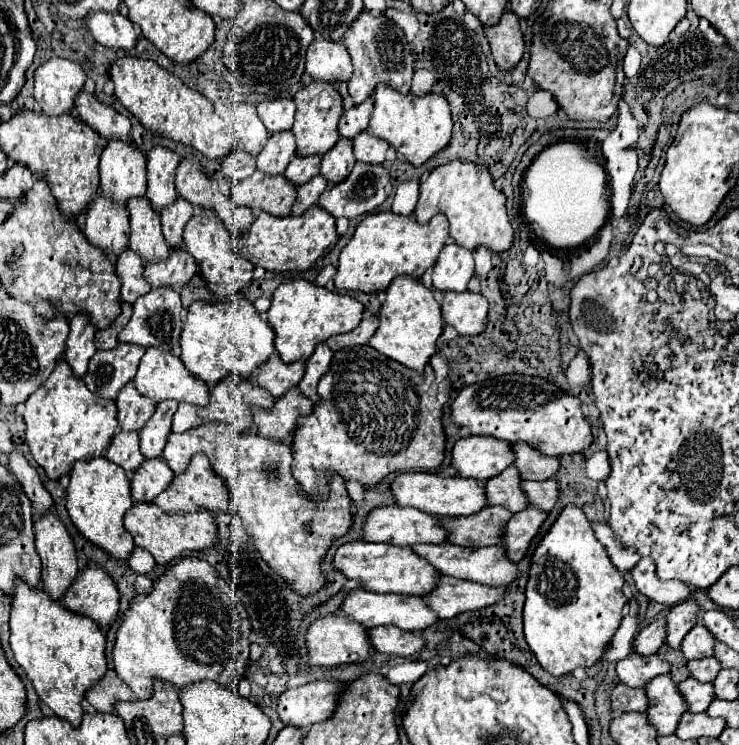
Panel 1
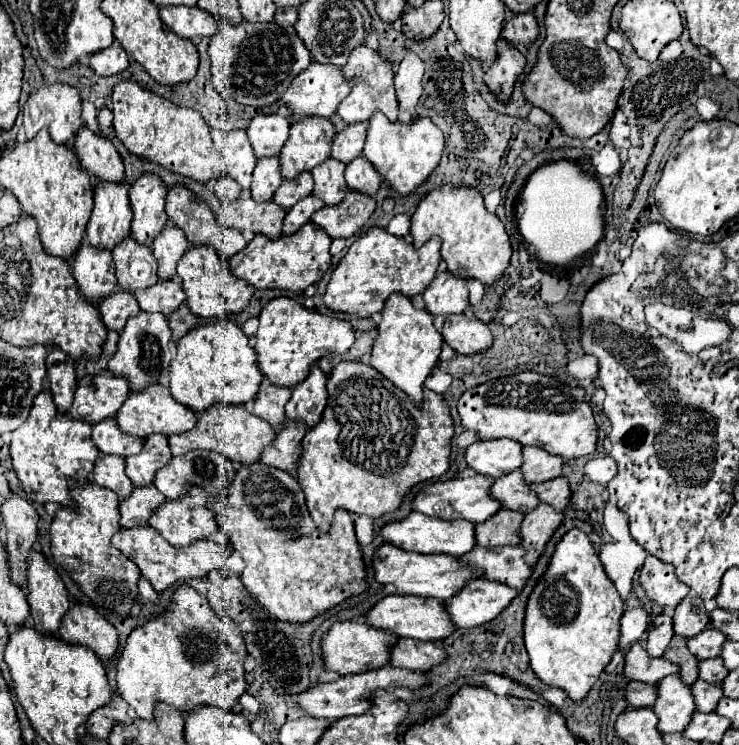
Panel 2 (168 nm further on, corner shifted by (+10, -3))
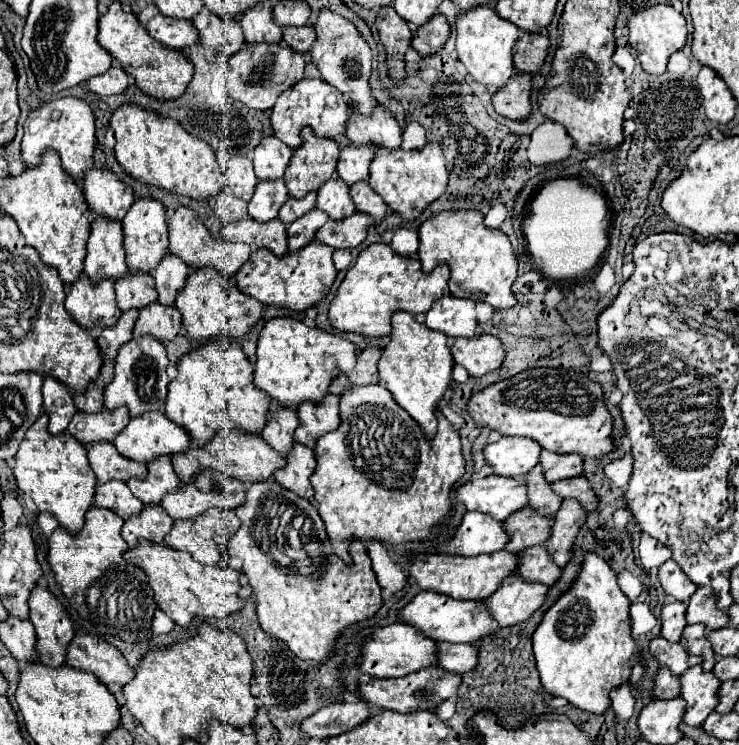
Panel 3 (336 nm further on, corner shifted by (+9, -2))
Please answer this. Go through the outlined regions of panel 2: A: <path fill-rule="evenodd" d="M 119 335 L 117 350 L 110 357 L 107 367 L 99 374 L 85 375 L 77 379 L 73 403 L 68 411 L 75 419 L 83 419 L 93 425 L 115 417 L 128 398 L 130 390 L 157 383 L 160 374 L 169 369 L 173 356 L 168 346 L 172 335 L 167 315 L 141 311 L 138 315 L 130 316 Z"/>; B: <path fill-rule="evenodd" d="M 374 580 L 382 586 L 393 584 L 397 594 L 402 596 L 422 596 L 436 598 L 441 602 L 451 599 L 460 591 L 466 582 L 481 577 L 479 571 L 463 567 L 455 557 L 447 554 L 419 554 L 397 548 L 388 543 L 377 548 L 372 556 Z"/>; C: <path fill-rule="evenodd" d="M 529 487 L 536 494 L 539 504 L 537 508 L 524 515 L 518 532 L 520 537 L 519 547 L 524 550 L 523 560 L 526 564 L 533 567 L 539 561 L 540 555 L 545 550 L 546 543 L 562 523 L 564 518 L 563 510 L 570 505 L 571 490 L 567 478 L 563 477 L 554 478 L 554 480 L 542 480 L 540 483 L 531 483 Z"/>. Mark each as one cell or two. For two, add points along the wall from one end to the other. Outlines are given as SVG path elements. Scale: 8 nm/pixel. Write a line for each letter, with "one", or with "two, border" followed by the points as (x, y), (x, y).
A: two, border (106, 367), (114, 374), (122, 375), (127, 380), (131, 389)
B: one
C: two, border (539, 503), (545, 502), (555, 511), (562, 513)

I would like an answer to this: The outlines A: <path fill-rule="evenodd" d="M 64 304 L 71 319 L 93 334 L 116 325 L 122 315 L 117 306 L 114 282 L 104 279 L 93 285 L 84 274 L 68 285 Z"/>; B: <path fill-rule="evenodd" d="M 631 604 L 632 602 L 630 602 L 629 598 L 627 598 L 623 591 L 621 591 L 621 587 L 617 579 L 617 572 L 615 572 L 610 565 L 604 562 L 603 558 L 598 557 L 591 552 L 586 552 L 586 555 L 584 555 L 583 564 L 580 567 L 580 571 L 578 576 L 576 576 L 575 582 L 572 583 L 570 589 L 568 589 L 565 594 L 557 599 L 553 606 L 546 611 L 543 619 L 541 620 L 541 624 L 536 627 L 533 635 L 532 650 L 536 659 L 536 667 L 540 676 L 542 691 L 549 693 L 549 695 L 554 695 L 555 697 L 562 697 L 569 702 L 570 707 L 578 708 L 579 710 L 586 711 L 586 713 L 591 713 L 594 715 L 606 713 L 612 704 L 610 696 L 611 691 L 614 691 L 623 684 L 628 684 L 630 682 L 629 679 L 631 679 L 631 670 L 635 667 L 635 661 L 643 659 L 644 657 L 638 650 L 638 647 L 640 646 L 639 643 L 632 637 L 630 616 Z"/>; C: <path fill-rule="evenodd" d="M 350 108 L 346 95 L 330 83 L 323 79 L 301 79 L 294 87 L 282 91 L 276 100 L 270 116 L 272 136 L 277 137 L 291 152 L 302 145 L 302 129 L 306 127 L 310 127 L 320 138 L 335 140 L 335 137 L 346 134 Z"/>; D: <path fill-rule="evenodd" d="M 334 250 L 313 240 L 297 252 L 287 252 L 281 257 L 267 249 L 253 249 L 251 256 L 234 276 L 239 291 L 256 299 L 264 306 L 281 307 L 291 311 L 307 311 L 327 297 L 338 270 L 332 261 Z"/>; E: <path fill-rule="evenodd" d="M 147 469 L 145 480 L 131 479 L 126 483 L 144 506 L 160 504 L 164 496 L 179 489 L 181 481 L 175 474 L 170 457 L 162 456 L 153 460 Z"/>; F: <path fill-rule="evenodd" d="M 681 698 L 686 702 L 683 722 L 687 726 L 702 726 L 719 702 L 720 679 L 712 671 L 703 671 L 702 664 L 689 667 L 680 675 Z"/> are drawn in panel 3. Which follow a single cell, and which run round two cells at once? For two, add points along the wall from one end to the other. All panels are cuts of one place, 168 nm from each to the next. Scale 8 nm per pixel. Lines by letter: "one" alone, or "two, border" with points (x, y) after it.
A: one
B: one
C: one
D: one
E: one
F: one

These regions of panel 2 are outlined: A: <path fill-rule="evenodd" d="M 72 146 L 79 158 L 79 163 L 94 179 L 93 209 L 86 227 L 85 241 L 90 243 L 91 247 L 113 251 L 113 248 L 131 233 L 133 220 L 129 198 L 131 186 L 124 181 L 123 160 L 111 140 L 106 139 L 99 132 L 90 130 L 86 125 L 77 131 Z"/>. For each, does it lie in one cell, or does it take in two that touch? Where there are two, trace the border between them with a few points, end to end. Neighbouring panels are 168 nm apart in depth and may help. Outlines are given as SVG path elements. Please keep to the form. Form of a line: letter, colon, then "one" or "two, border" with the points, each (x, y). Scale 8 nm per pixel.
A: two, border (123, 181), (108, 181), (94, 182)

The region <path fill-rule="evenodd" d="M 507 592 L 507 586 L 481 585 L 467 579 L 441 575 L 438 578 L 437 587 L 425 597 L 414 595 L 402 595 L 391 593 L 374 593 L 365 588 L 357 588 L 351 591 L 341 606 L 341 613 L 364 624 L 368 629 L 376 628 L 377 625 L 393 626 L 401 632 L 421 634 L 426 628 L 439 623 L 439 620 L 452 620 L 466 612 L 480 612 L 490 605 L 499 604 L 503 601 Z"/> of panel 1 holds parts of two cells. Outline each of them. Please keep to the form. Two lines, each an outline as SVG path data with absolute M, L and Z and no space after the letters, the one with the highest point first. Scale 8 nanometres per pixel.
M441 575L437 587L423 597L439 620L452 620L466 612L480 612L503 601L507 586L481 585L467 579Z
M357 588L351 591L345 597L341 606L341 613L357 621L358 624L364 624L368 629L376 628L377 625L393 626L401 632L410 632L421 634L426 628L439 623L437 613L433 612L422 597L414 595L402 595L391 593L374 593L365 588Z

